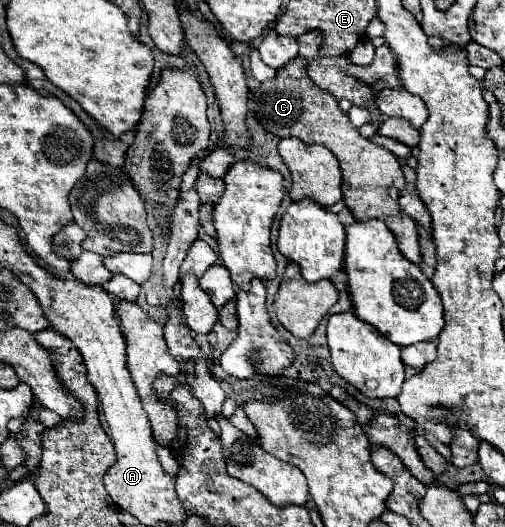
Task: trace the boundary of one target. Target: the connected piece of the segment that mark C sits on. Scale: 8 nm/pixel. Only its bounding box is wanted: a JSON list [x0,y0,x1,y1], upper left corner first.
[252,56,422,264]

